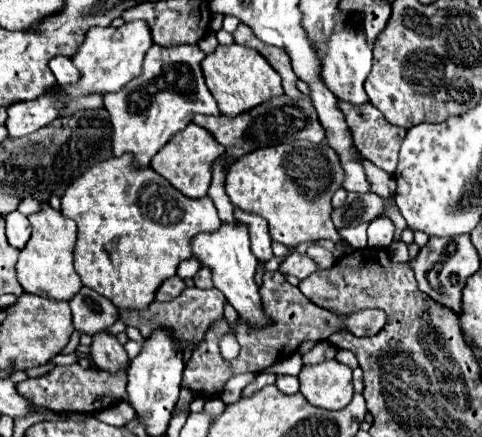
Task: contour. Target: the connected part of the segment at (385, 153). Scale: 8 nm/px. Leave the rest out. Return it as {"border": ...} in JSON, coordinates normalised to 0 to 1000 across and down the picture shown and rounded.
{"border":[[[703,233],[703,247],[716,261],[749,357],[782,384],[815,398],[840,297],[807,284],[774,238],[728,243],[720,233]]]}

